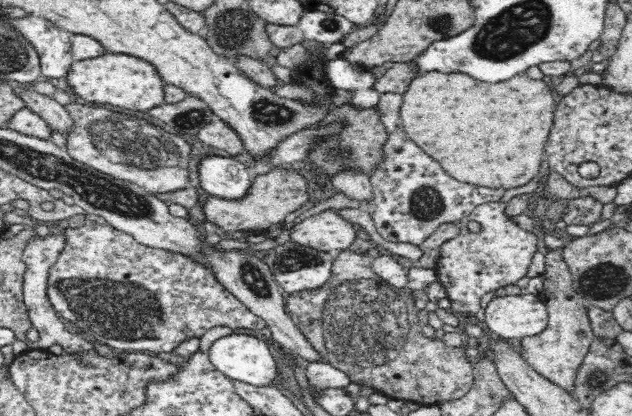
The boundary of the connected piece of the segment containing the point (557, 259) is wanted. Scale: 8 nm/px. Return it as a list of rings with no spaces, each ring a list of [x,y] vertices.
[[[552,251],[545,256],[545,259],[545,273],[541,276],[545,284],[545,294],[540,298],[547,306],[548,324],[538,336],[521,339],[521,351],[517,353],[539,375],[571,395],[577,371],[595,337],[590,326],[586,304],[584,299],[572,289],[571,272],[563,256],[559,252]]]

